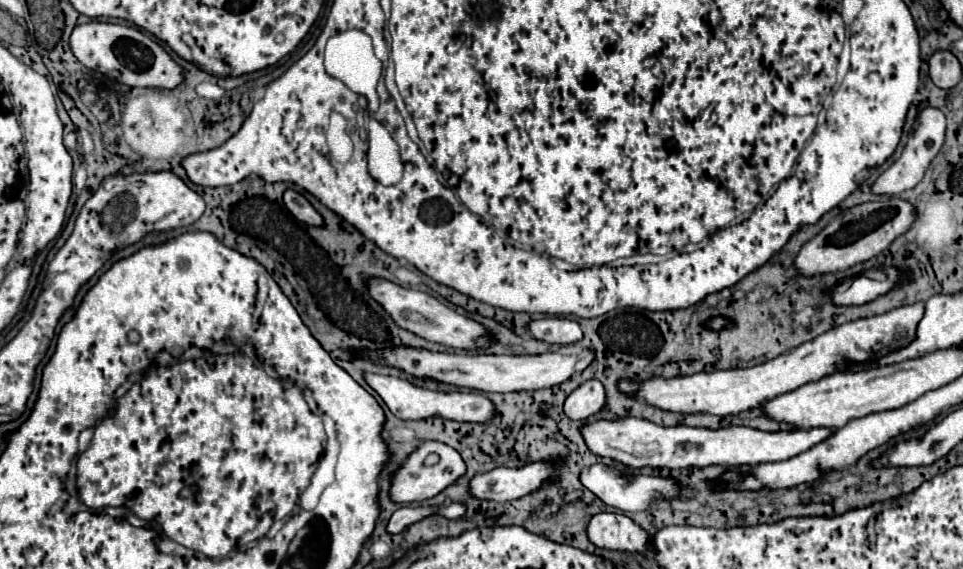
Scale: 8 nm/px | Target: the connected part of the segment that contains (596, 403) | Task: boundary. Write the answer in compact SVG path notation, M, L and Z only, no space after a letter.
M599 380L583 382L573 394L565 400L565 414L571 420L587 420L589 416L603 410L607 404L605 388Z

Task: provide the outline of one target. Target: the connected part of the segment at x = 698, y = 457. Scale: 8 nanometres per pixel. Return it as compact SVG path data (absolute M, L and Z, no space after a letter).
M623 418L623 420L597 420L585 424L581 434L593 454L613 458L625 466L633 468L689 468L689 466L741 466L741 464L765 464L765 462L781 462L789 460L811 446L819 444L829 436L827 428L811 428L811 430L793 430L793 432L761 432L745 426L729 426L721 430L707 428L689 428L689 426L657 426L649 420L641 418Z

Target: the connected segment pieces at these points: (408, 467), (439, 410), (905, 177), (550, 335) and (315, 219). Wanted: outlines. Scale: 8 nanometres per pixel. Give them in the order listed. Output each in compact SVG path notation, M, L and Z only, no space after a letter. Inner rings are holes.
M423 442L411 456L409 460L401 466L401 470L395 474L393 478L393 486L391 486L391 500L393 502L399 502L399 504L411 504L411 502L423 502L423 500L429 500L433 496L437 496L439 492L443 492L447 486L455 484L461 476L465 476L467 472L467 466L461 458L461 454L443 444L443 442ZM431 452L437 452L441 456L441 460L433 466L425 466L425 458L431 454Z
M365 374L367 384L385 400L387 408L401 420L427 420L433 416L445 418L445 420L455 420L455 422L479 422L485 424L491 418L497 416L495 404L477 392L439 392L439 390L429 390L411 384L409 380L393 378L393 376L381 376L381 374Z
M925 108L925 110L919 114L919 118L917 118L917 122L915 122L915 126L913 126L913 130L911 130L911 134L909 134L909 142L907 142L907 146L905 146L901 158L895 160L895 162L875 180L873 192L877 192L877 194L901 194L901 192L905 192L905 190L909 190L909 188L915 188L915 186L923 180L923 176L925 176L925 172L927 172L931 160L939 154L939 150L941 150L941 146L943 146L943 142L945 142L945 130L947 130L945 114L943 114L941 110L937 110L937 108Z
M541 318L529 322L529 328L537 340L549 344L573 344L583 340L583 330L579 322L569 318Z
M287 190L283 194L283 200L285 200L285 206L289 208L289 212L299 220L299 222L305 222L309 226L325 226L323 222L323 216L295 190Z

